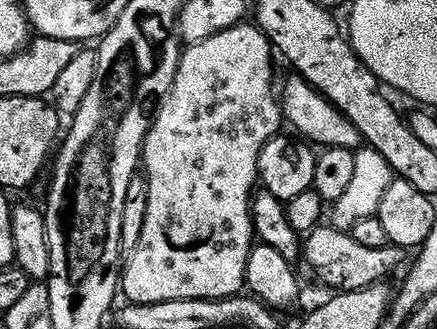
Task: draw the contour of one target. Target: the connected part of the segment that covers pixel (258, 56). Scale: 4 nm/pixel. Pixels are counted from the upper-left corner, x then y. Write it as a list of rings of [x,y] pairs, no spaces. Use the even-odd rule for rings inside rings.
[[[242,21],[231,25],[227,29],[223,29],[219,33],[211,33],[211,37],[203,37],[203,41],[198,43],[189,43],[188,46],[182,50],[179,61],[177,62],[177,68],[175,69],[175,75],[171,81],[169,88],[165,95],[161,96],[157,100],[149,120],[149,127],[145,131],[145,137],[141,141],[141,155],[139,158],[140,166],[143,168],[143,174],[145,176],[145,197],[147,199],[147,211],[143,217],[143,233],[139,233],[139,241],[135,245],[133,251],[128,252],[127,258],[129,259],[124,263],[123,270],[119,275],[119,291],[128,302],[131,303],[150,303],[151,301],[175,301],[175,297],[199,297],[200,299],[222,299],[228,295],[238,294],[242,290],[245,281],[245,266],[247,265],[247,257],[249,256],[249,249],[255,242],[255,236],[253,233],[253,222],[249,216],[249,204],[251,202],[251,196],[255,190],[255,184],[258,182],[259,176],[257,173],[257,166],[259,165],[259,153],[263,149],[263,145],[267,145],[267,141],[271,141],[274,135],[278,134],[283,127],[283,116],[281,113],[281,105],[279,102],[278,94],[275,92],[275,83],[273,87],[273,59],[275,60],[275,52],[272,47],[269,46],[269,38],[261,32],[261,28],[254,25],[249,21]]]

